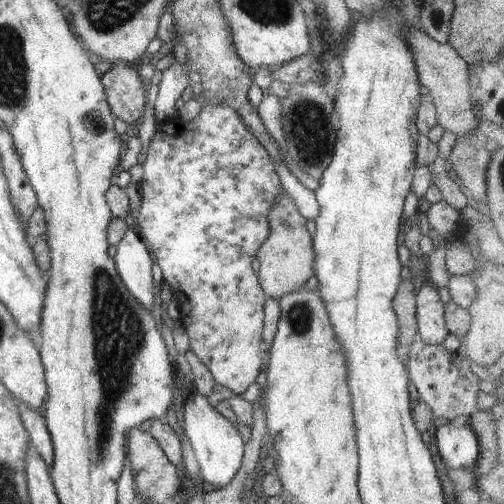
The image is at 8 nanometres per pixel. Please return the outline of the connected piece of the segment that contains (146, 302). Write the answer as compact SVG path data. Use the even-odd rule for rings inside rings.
M127 229L116 248L113 260L122 283L142 308L152 311L156 291L152 273L155 260L147 243L138 232Z

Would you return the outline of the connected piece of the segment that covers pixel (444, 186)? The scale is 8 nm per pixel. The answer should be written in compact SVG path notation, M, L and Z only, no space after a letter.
M439 156L430 164L429 168L432 172L431 184L440 190L443 200L450 207L461 213L469 204L469 199L463 188L460 188L460 184L448 176L449 165L446 160Z

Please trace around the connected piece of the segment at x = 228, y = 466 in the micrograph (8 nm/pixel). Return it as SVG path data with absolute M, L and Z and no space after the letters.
M192 391L184 404L182 419L185 436L190 441L192 451L200 466L199 479L206 488L217 489L228 486L242 466L245 444L237 431L236 424L224 418L208 400L196 391Z

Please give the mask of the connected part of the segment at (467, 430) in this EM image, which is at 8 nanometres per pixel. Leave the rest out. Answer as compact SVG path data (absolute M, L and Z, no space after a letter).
M450 424L438 428L436 432L440 458L450 468L473 468L478 458L478 440L470 426L458 427Z

